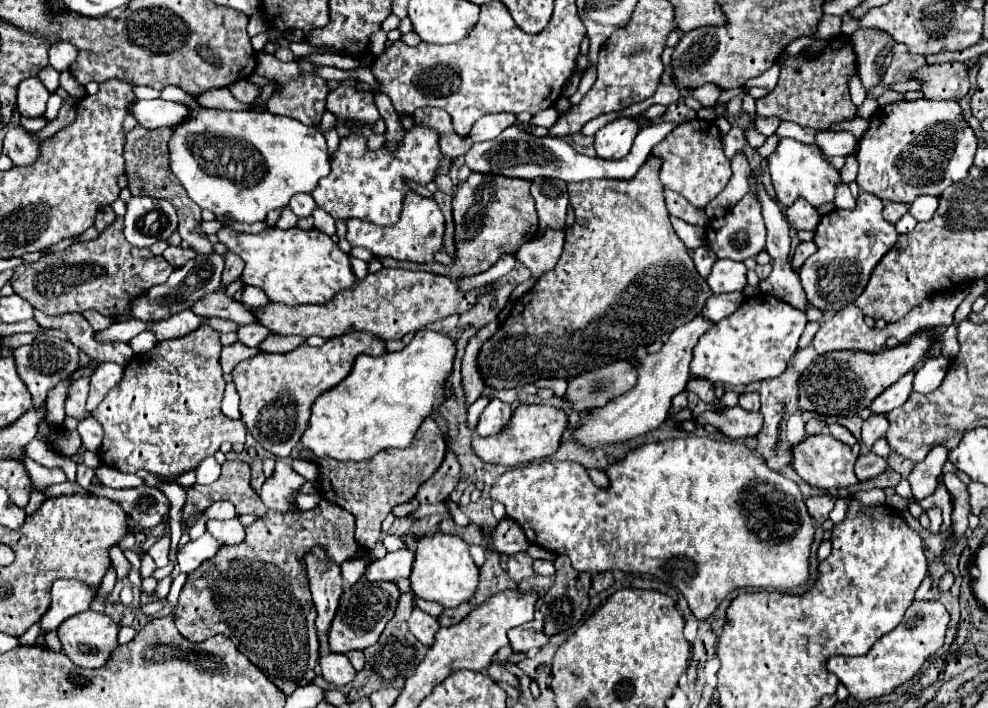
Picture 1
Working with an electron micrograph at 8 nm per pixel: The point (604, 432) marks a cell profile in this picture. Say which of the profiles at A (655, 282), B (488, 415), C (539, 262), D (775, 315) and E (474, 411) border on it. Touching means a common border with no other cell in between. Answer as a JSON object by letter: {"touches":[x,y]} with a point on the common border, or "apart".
{"A":{"touches":[685,323]},"B":"apart","C":"apart","D":{"touches":[695,347]},"E":"apart"}

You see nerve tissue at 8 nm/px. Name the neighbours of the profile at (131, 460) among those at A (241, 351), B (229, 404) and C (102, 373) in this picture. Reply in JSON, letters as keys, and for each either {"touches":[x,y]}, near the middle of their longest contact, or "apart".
{"A":{"touches":[220,360]},"B":{"touches":[221,409]},"C":{"touches":[106,394]}}

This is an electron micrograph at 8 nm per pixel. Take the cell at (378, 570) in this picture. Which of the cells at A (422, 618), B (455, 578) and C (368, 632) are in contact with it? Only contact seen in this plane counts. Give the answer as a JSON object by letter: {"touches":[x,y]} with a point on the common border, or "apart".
{"A":"apart","B":{"touches":[413,562]},"C":{"touches":[379,580]}}

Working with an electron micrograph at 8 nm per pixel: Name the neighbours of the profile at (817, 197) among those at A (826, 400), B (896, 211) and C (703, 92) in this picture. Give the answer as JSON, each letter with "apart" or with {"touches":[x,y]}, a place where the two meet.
{"A":"apart","B":"apart","C":"apart"}

